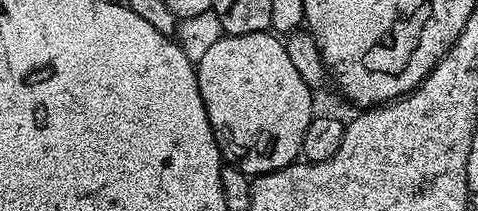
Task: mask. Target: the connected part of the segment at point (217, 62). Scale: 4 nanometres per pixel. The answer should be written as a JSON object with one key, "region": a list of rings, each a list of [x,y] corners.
{"region":[[[264,31],[236,37],[224,35],[197,62],[195,74],[209,123],[213,127],[213,135],[226,164],[236,165],[242,173],[258,175],[284,169],[300,160],[305,130],[309,128],[311,118],[316,116],[317,109],[311,102],[313,91],[294,69],[286,44],[274,32]]]}

